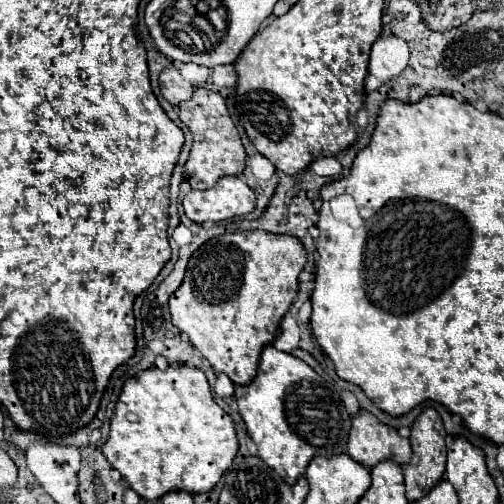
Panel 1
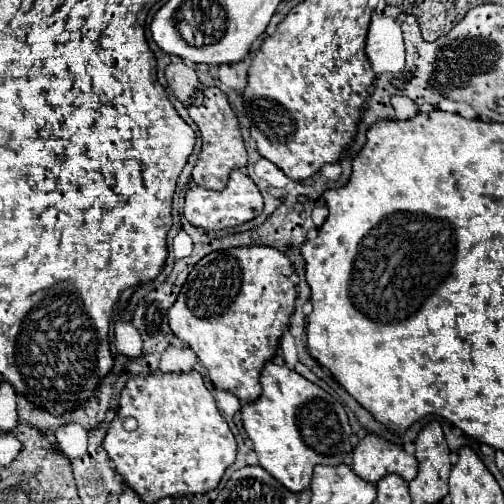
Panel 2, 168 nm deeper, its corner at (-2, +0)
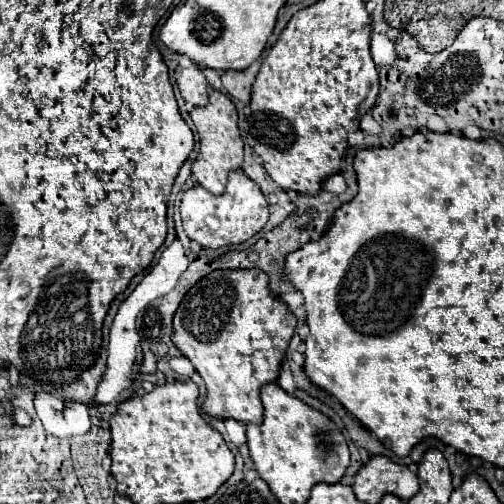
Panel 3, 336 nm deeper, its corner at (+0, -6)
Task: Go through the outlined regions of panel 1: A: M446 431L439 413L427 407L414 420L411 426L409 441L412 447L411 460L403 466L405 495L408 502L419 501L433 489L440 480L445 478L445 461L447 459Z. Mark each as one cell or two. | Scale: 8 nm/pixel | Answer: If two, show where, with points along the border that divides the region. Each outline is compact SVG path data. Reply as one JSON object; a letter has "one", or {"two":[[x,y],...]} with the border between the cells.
{"A":"one"}

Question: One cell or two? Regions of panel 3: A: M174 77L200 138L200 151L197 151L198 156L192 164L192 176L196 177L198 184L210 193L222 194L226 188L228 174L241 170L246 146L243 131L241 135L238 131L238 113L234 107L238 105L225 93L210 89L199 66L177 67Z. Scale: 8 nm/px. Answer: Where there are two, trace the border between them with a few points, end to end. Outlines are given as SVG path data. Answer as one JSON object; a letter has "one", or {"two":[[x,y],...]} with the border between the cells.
{"A":{"two":[[210,89],[207,102],[204,105],[196,105],[189,109]]}}

